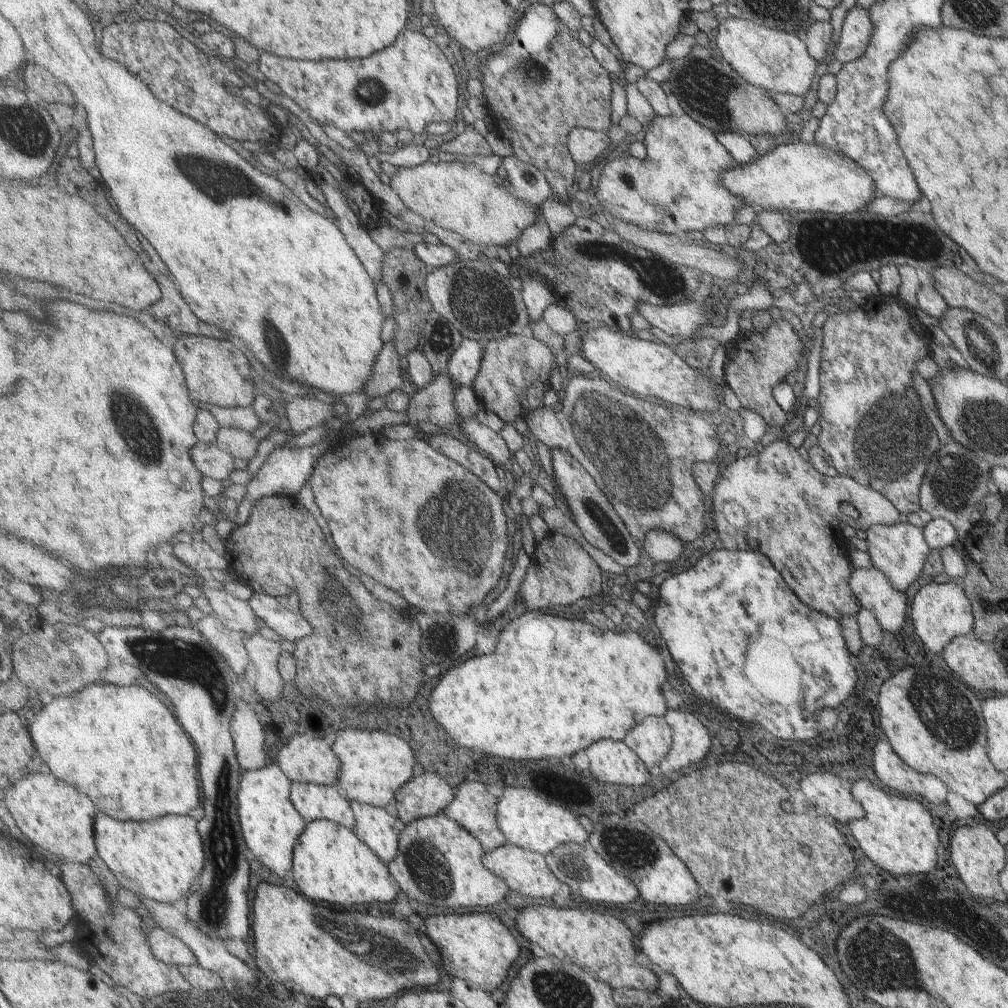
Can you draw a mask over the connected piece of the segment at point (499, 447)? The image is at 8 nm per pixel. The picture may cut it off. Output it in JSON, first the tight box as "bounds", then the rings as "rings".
{"bounds":[469,424,512,464],"rings":[[[483,424],[471,427],[469,431],[469,439],[473,440],[485,454],[489,454],[495,463],[509,464],[512,452],[501,432],[495,432]]]}

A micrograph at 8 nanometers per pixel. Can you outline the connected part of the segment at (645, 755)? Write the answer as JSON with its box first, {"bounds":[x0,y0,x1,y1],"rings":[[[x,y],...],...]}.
{"bounds":[623,716,672,770],"rings":[[[648,716],[632,728],[623,742],[649,768],[656,770],[657,764],[666,759],[672,748],[672,732],[663,717]]]}

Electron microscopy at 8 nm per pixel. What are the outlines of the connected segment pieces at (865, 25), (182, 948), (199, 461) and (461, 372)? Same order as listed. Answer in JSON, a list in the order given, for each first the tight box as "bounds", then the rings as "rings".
[{"bounds":[833,7,872,64],"rings":[[[853,7],[846,12],[833,56],[841,64],[857,60],[867,46],[872,26],[868,11]]]},{"bounds":[146,926,198,968],"rings":[[[159,926],[149,931],[146,939],[158,960],[169,966],[179,968],[183,965],[198,964],[195,953],[184,940],[165,932]]]},{"bounds":[191,442,235,481],"rings":[[[198,442],[191,450],[191,457],[192,461],[197,464],[197,468],[201,469],[204,476],[209,476],[218,481],[227,480],[233,474],[233,470],[235,470],[234,456],[230,455],[223,448],[220,449],[217,443],[208,445]]]},{"bounds":[449,339,484,388],"rings":[[[465,339],[450,360],[449,376],[458,386],[473,388],[482,366],[484,342]]]}]

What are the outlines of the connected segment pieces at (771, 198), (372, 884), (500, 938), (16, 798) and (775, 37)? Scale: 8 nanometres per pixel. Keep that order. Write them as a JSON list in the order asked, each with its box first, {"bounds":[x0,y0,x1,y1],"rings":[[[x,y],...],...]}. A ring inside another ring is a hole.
[{"bounds":[720,141,876,214],"rings":[[[801,141],[780,144],[752,161],[720,172],[720,185],[757,211],[845,214],[876,198],[875,182],[860,165],[833,149]]]},{"bounds":[290,820,399,906],"rings":[[[329,820],[307,824],[305,836],[301,836],[296,844],[294,869],[290,876],[295,878],[297,889],[307,894],[308,899],[339,906],[389,904],[399,894],[388,864],[368,844],[359,840],[353,830]]]},{"bounds":[427,912,521,992],"rings":[[[475,912],[451,914],[451,916],[431,916],[427,922],[427,932],[437,950],[445,958],[441,969],[447,978],[463,979],[470,988],[493,992],[509,976],[511,966],[517,962],[521,948],[513,932],[493,914]]]},{"bounds":[7,772,97,865],"rings":[[[37,772],[21,780],[11,790],[7,802],[9,802],[9,810],[15,816],[19,828],[37,846],[57,856],[65,856],[67,862],[71,860],[71,863],[82,865],[89,864],[97,856],[95,826],[93,826],[97,806],[91,802],[87,794],[79,792],[75,786],[65,784],[51,772]]]},{"bounds":[716,17,815,97],"rings":[[[727,17],[719,22],[716,46],[723,60],[731,70],[749,84],[758,86],[768,93],[789,93],[802,97],[815,74],[815,62],[797,35],[787,34],[784,30],[755,24],[749,19]]]}]

